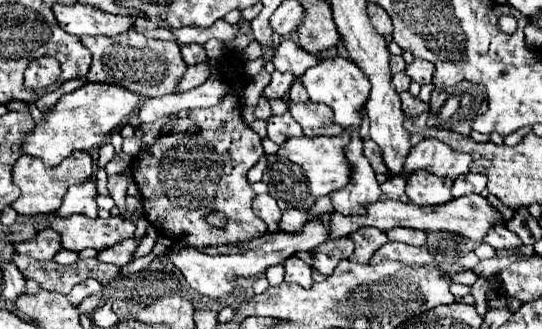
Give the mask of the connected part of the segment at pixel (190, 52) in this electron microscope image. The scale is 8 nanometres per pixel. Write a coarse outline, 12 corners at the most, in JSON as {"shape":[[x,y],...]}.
{"shape":[[200,44],[180,46],[180,54],[188,66],[206,60]]}

